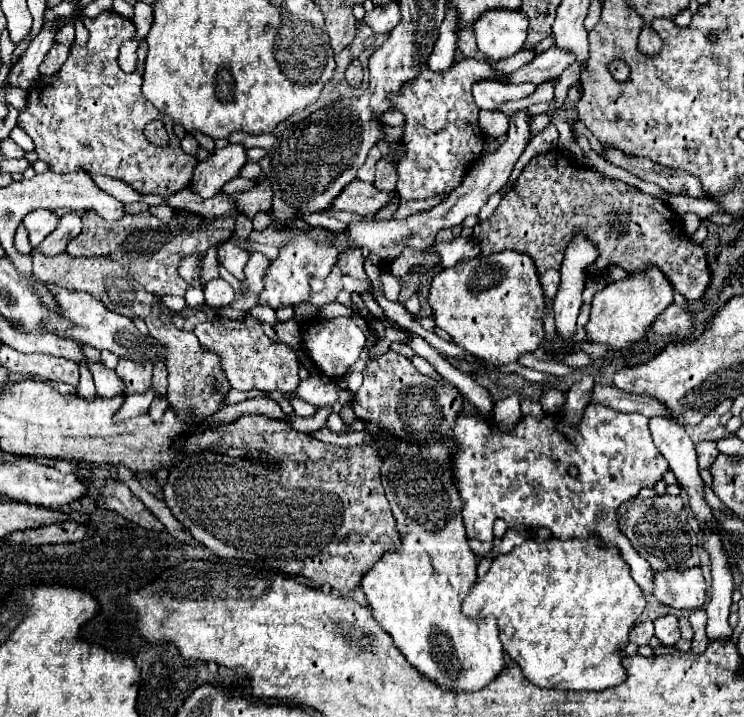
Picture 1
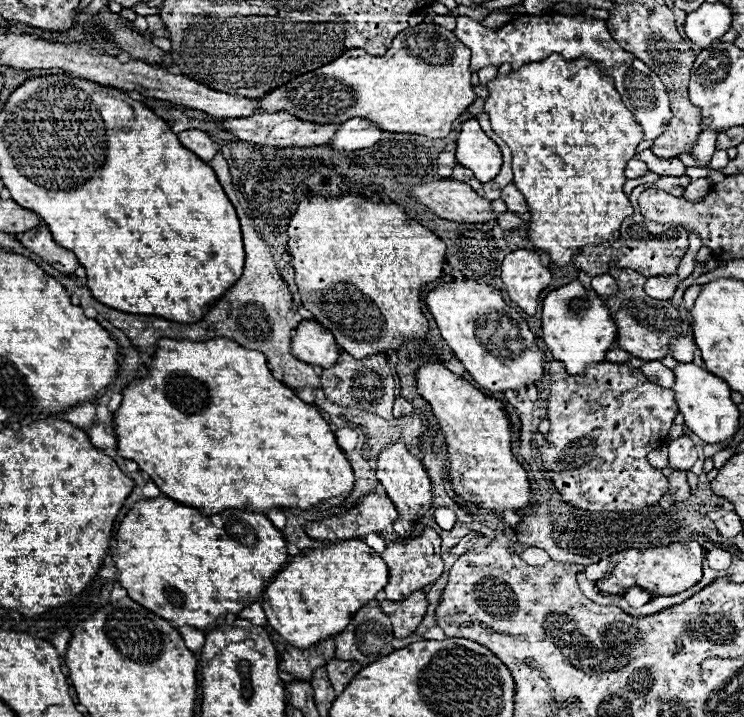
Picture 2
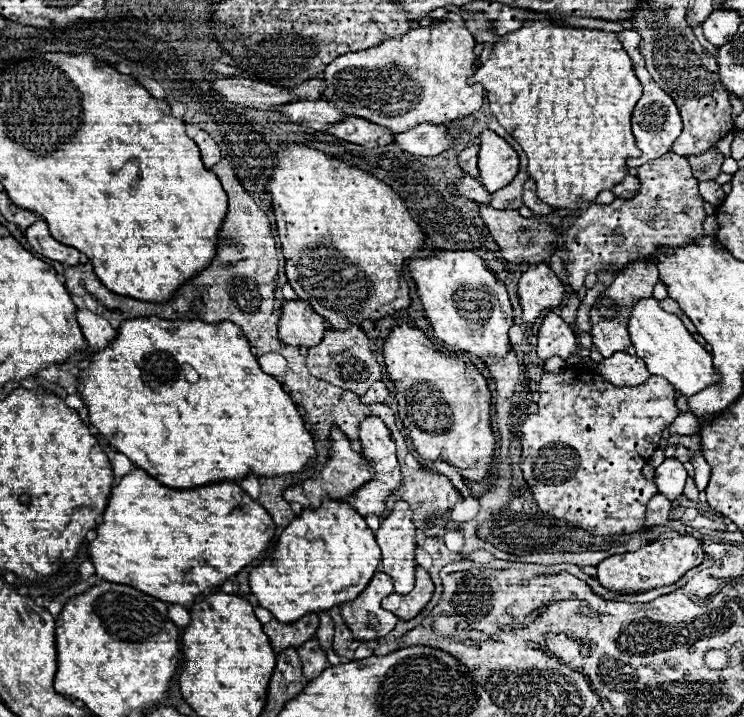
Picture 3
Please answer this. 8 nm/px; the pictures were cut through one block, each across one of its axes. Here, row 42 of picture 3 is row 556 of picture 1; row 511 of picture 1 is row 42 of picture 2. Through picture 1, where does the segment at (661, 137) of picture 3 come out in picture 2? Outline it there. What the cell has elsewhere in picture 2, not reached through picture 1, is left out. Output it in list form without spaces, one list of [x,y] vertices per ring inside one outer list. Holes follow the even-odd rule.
[[[524,14],[514,18],[500,30],[492,30],[468,16],[458,16],[454,34],[462,44],[466,44],[472,50],[472,58],[470,58],[472,74],[476,74],[486,66],[500,66],[500,64],[512,64],[512,70],[520,70],[524,64],[540,62],[548,58],[552,52],[560,54],[568,62],[586,56],[588,60],[600,66],[600,74],[610,76],[614,80],[616,90],[622,96],[624,104],[642,126],[644,140],[658,138],[664,132],[664,126],[672,118],[670,100],[660,78],[654,74],[650,66],[646,66],[642,60],[634,58],[632,54],[628,54],[618,46],[618,42],[610,36],[606,28],[606,20],[584,18],[584,16],[562,16],[562,14],[552,14],[552,18],[550,14],[546,16]]]

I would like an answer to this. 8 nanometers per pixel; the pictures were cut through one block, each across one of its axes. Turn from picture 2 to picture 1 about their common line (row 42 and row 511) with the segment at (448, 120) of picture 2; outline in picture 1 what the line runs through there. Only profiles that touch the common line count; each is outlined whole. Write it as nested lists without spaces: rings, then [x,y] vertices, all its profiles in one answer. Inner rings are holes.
[[[364,420],[364,432],[392,444],[394,448],[380,452],[380,478],[402,540],[398,548],[384,552],[382,558],[362,576],[360,588],[368,600],[368,606],[372,608],[378,624],[392,636],[398,650],[414,668],[418,668],[418,672],[422,672],[436,684],[442,684],[442,688],[464,692],[480,690],[490,684],[504,668],[504,650],[498,638],[494,616],[472,620],[464,616],[460,608],[464,596],[476,582],[476,556],[468,546],[468,536],[462,520],[462,500],[454,484],[452,458],[458,444],[452,438],[440,438],[434,444],[420,446],[416,442],[398,440],[398,436],[392,436],[388,432],[380,432],[380,428],[370,420]]]

